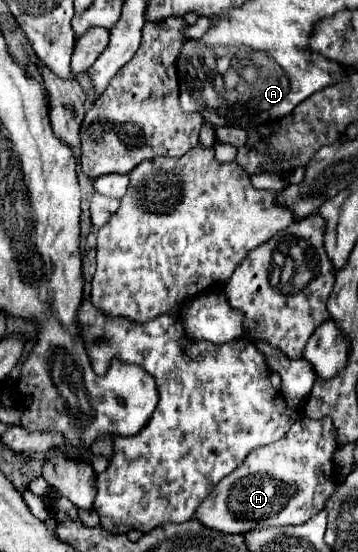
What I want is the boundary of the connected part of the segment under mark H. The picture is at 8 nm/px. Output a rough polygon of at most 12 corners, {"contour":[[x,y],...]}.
{"contour":[[332,418],[256,448],[198,506],[226,534],[304,524],[334,492]]}

